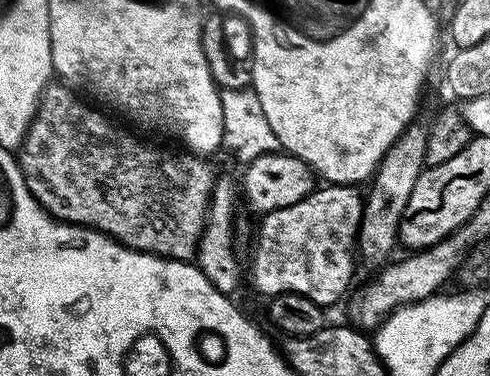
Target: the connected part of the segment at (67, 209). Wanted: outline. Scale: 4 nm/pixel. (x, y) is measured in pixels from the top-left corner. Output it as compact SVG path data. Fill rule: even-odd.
M63 82L49 83L40 95L40 104L18 149L24 184L32 197L53 220L105 232L119 244L139 252L149 252L170 260L195 261L204 225L208 222L208 209L218 179L217 169L212 169L204 161L207 159L187 150L167 152L156 144L147 144L131 136L126 129L119 128L111 120L111 115L103 116L99 107L91 106L96 107Z

